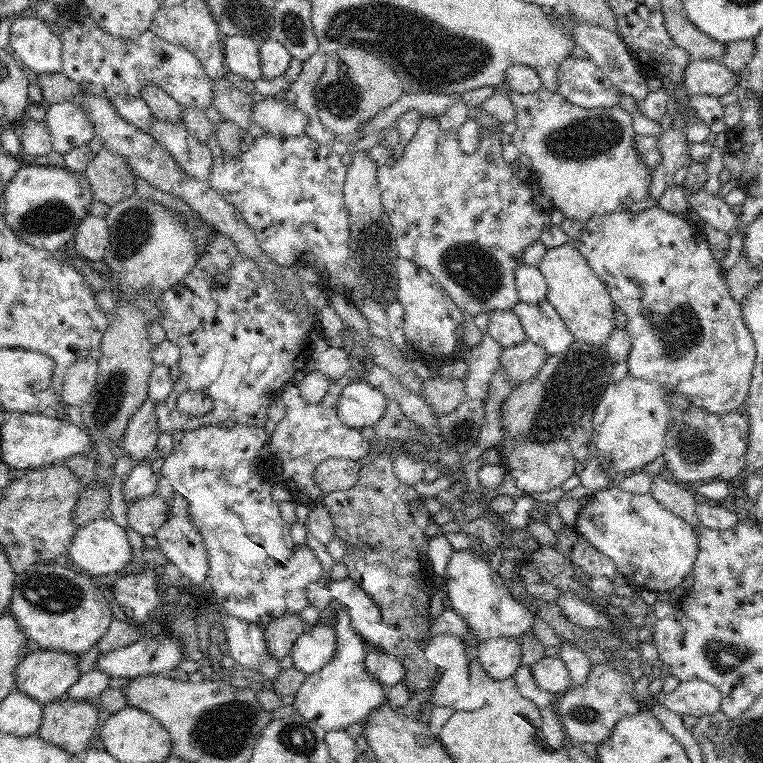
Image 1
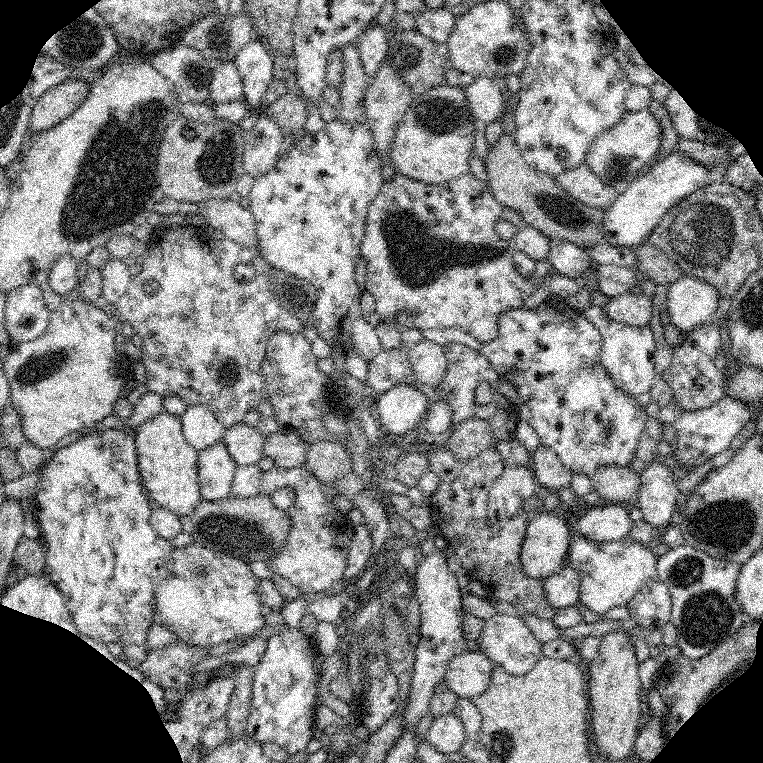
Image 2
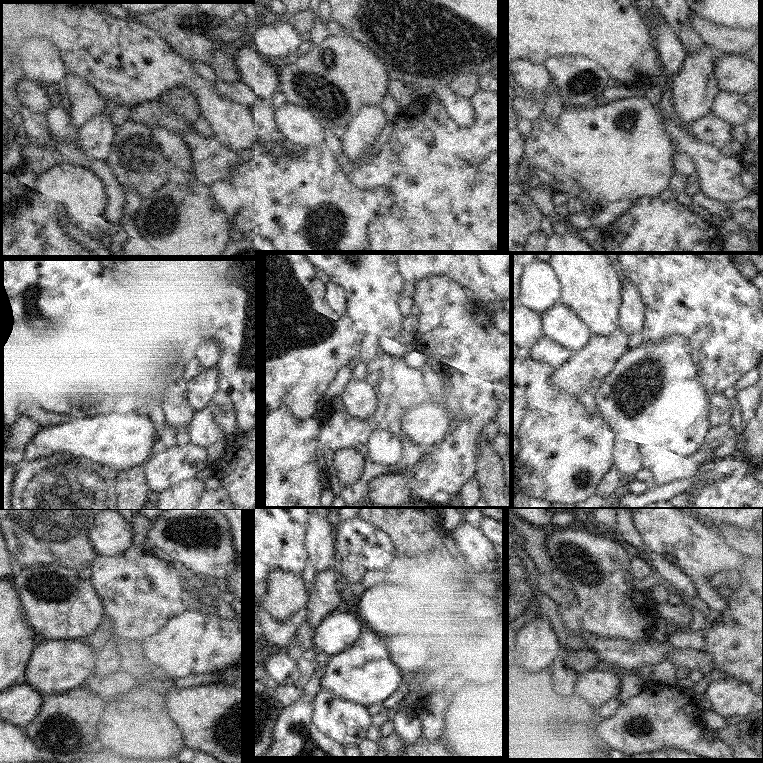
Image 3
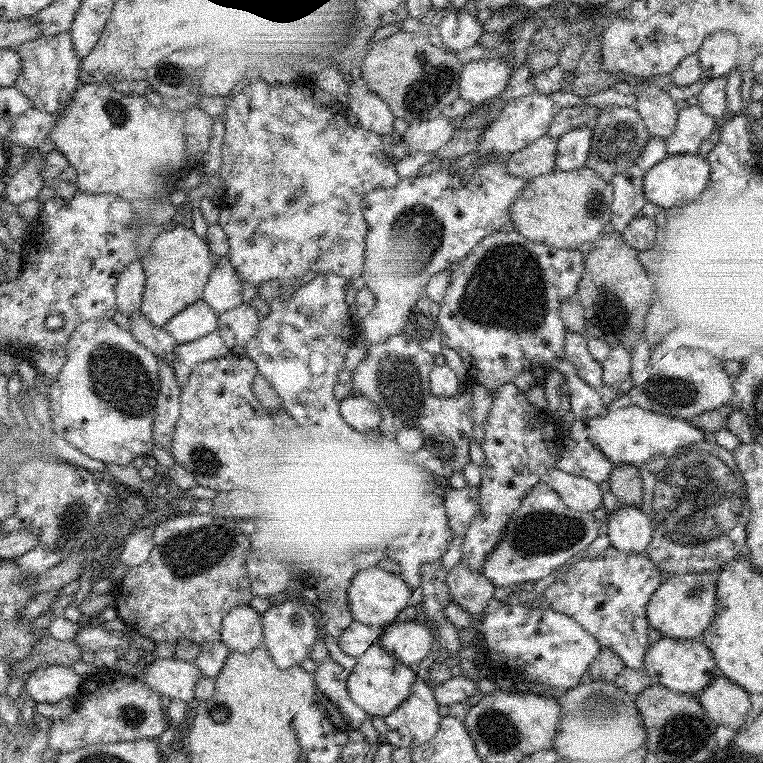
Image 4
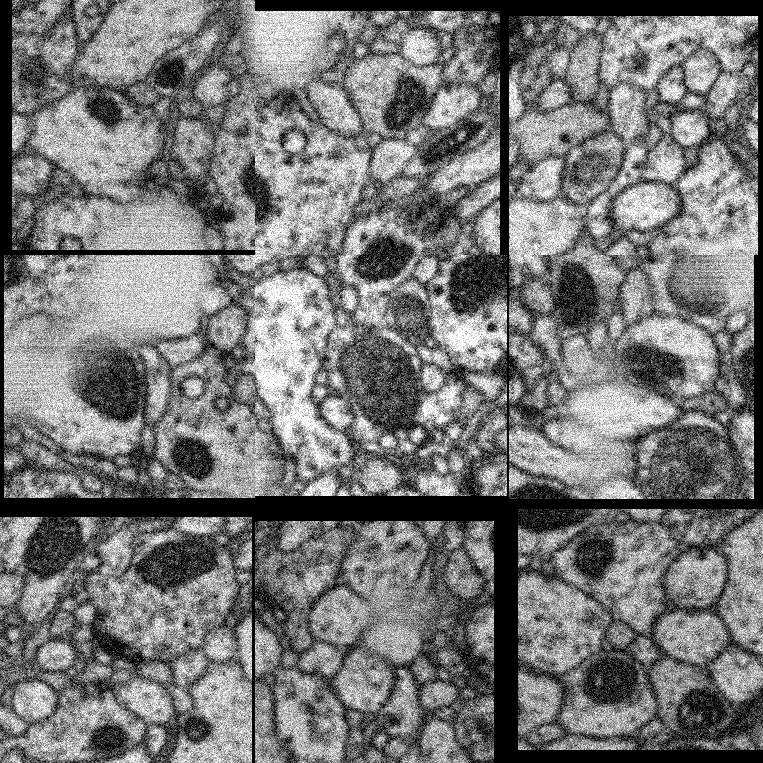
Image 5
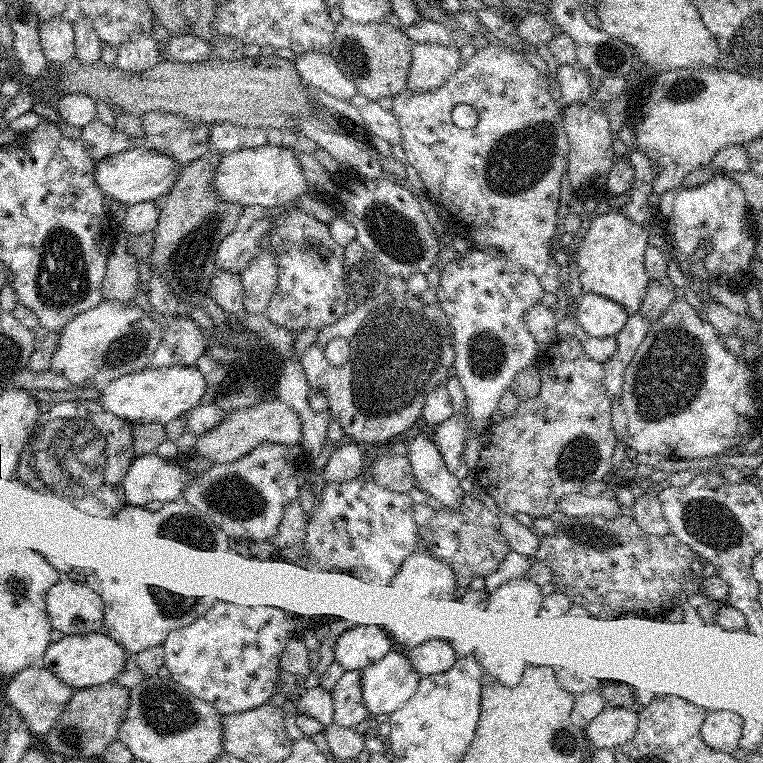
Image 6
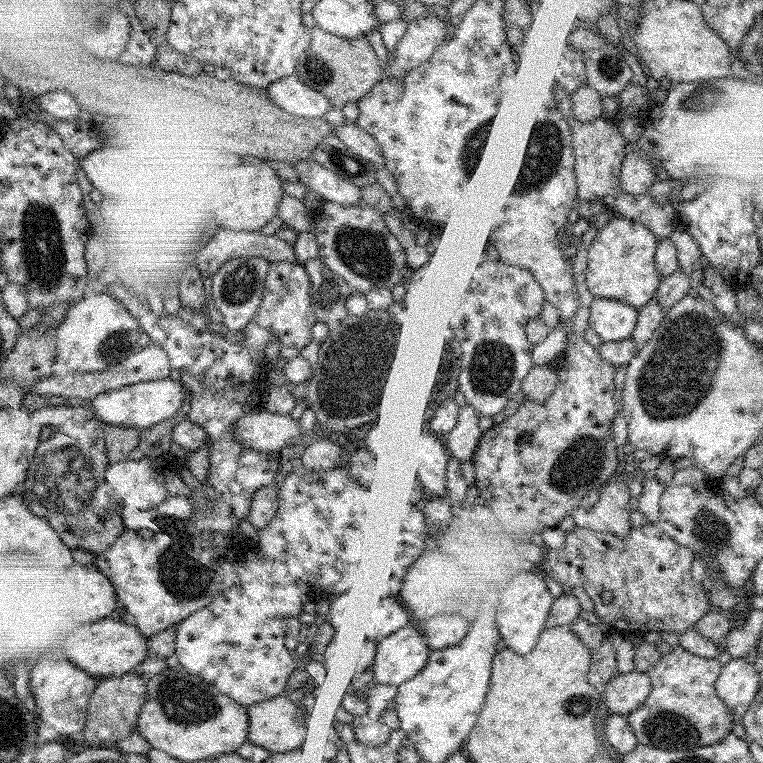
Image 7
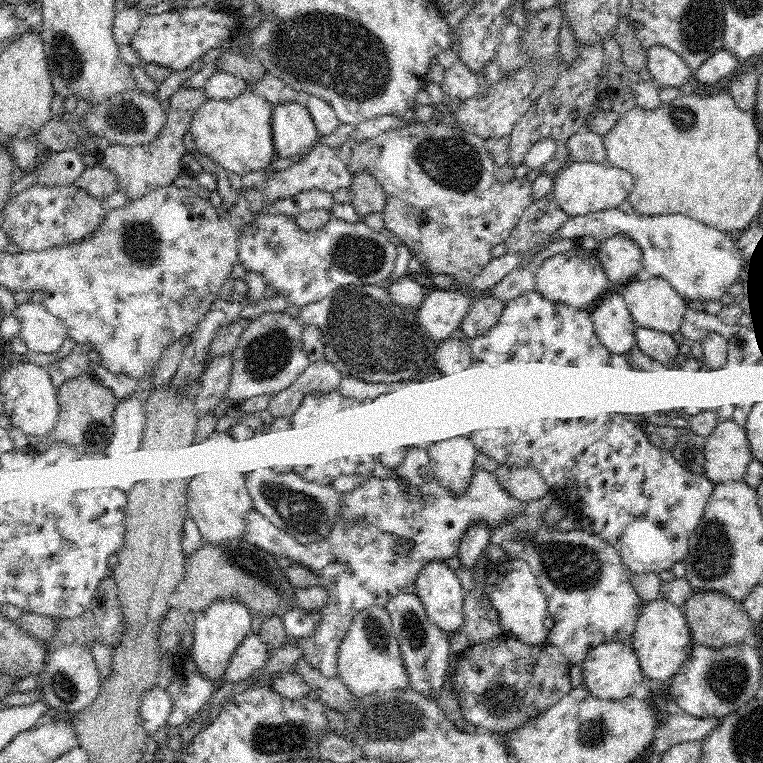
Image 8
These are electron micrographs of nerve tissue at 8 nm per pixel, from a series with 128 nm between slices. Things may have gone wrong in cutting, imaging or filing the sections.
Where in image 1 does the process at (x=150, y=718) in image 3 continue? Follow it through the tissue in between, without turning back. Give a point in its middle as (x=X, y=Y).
(x=135, y=738)

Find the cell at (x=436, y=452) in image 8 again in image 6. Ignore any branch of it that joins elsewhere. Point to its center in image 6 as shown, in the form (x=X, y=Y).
(x=241, y=431)

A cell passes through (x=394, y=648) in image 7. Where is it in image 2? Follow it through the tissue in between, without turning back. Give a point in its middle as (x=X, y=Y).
(x=610, y=574)

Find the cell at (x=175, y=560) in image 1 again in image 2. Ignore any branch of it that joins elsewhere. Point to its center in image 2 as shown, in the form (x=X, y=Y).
(x=628, y=352)

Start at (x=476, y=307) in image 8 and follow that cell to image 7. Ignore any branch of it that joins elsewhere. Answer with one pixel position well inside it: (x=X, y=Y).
(x=363, y=467)

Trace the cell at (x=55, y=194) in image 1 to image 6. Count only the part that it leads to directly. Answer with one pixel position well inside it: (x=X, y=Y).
(x=137, y=176)

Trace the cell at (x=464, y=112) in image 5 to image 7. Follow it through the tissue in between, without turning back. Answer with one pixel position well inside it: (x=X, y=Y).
(x=289, y=94)

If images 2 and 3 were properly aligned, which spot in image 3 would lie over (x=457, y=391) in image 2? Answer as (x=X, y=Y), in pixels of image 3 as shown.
(x=357, y=443)

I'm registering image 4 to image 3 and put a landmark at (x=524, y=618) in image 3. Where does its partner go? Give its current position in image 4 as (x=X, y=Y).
(x=262, y=607)

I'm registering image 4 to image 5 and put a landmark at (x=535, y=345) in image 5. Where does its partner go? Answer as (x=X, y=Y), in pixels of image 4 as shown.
(x=556, y=344)

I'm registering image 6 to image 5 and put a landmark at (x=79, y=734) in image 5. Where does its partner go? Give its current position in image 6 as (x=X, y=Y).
(x=671, y=762)

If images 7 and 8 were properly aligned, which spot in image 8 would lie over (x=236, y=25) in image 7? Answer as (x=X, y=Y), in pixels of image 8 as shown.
(x=59, y=546)

